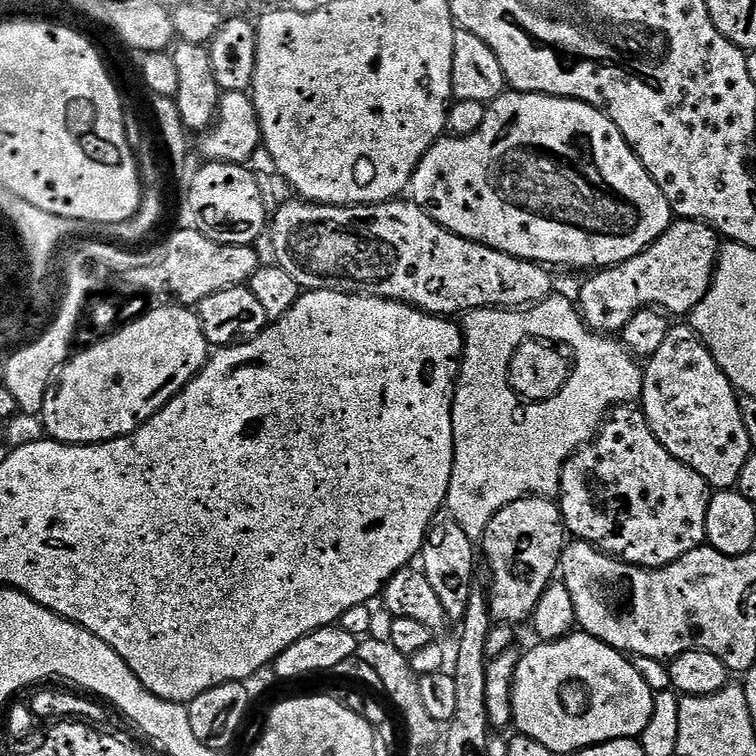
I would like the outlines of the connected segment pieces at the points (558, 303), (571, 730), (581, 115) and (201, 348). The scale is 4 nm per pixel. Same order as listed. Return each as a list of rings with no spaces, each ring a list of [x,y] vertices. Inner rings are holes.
[[[553,294],[547,300],[531,305],[540,318],[524,318],[524,328],[528,334],[542,334],[552,336],[560,344],[560,370],[564,370],[564,384],[560,388],[560,396],[554,396],[556,404],[544,408],[516,408],[510,406],[510,392],[502,392],[504,386],[500,386],[498,378],[504,376],[504,382],[508,374],[504,372],[506,362],[496,362],[496,366],[502,366],[502,372],[498,376],[490,376],[488,366],[494,366],[490,362],[492,352],[492,336],[504,334],[510,336],[512,328],[522,330],[520,324],[512,324],[510,310],[503,308],[474,308],[467,313],[468,317],[462,320],[464,333],[464,354],[460,361],[460,375],[456,382],[456,397],[452,400],[452,429],[454,430],[454,466],[452,477],[448,487],[446,501],[447,511],[466,530],[466,534],[474,542],[479,541],[484,535],[486,526],[510,502],[520,500],[523,496],[547,496],[556,498],[560,495],[560,475],[564,464],[576,451],[586,444],[591,444],[599,433],[610,413],[621,406],[632,406],[643,397],[644,394],[644,370],[641,361],[629,352],[626,345],[619,339],[608,334],[593,332],[580,315],[580,309],[572,304],[564,296]]]
[[[577,630],[572,635],[565,636],[563,640],[540,642],[535,646],[537,648],[530,649],[528,653],[525,651],[521,655],[520,665],[516,667],[516,678],[512,682],[512,718],[519,735],[529,736],[542,742],[542,746],[549,748],[553,754],[560,754],[560,752],[576,754],[580,749],[589,748],[595,744],[605,744],[611,740],[631,740],[639,737],[640,733],[646,730],[646,722],[650,722],[650,714],[654,710],[654,693],[625,653],[617,652],[615,648],[602,643],[601,640],[596,640],[583,630]]]
[[[515,90],[505,91],[504,95],[500,96],[496,100],[493,100],[491,104],[487,105],[484,121],[482,126],[478,126],[478,130],[474,130],[469,136],[454,136],[451,134],[445,135],[443,138],[431,144],[426,150],[424,156],[418,162],[418,166],[412,171],[412,178],[410,181],[410,193],[412,192],[411,199],[420,208],[424,209],[424,212],[430,218],[434,218],[437,224],[441,224],[444,228],[447,228],[452,233],[453,237],[459,238],[463,241],[473,240],[476,244],[484,244],[488,248],[493,248],[499,252],[505,252],[511,256],[516,256],[519,260],[531,260],[537,264],[543,264],[545,266],[553,266],[552,264],[569,264],[572,268],[588,268],[587,270],[599,270],[602,268],[610,268],[614,264],[621,264],[626,262],[630,258],[634,258],[640,252],[645,252],[652,243],[660,235],[662,235],[666,229],[674,223],[674,213],[670,202],[666,202],[666,194],[662,194],[662,190],[658,190],[658,182],[654,182],[654,178],[650,178],[650,174],[646,170],[646,166],[642,166],[642,162],[636,156],[636,151],[628,145],[626,138],[618,130],[618,126],[614,121],[607,116],[605,112],[600,111],[599,108],[595,108],[593,104],[586,104],[583,100],[570,100],[562,96],[542,96],[539,92],[518,92]]]
[[[160,306],[155,315],[132,324],[128,332],[120,332],[120,336],[116,336],[116,340],[108,340],[108,344],[97,339],[89,348],[82,349],[80,353],[77,351],[59,369],[58,379],[49,391],[42,413],[45,433],[51,439],[59,444],[105,444],[107,440],[128,436],[155,412],[165,408],[204,367],[210,355],[210,345],[202,334],[200,319],[187,307],[168,307],[172,308]]]

